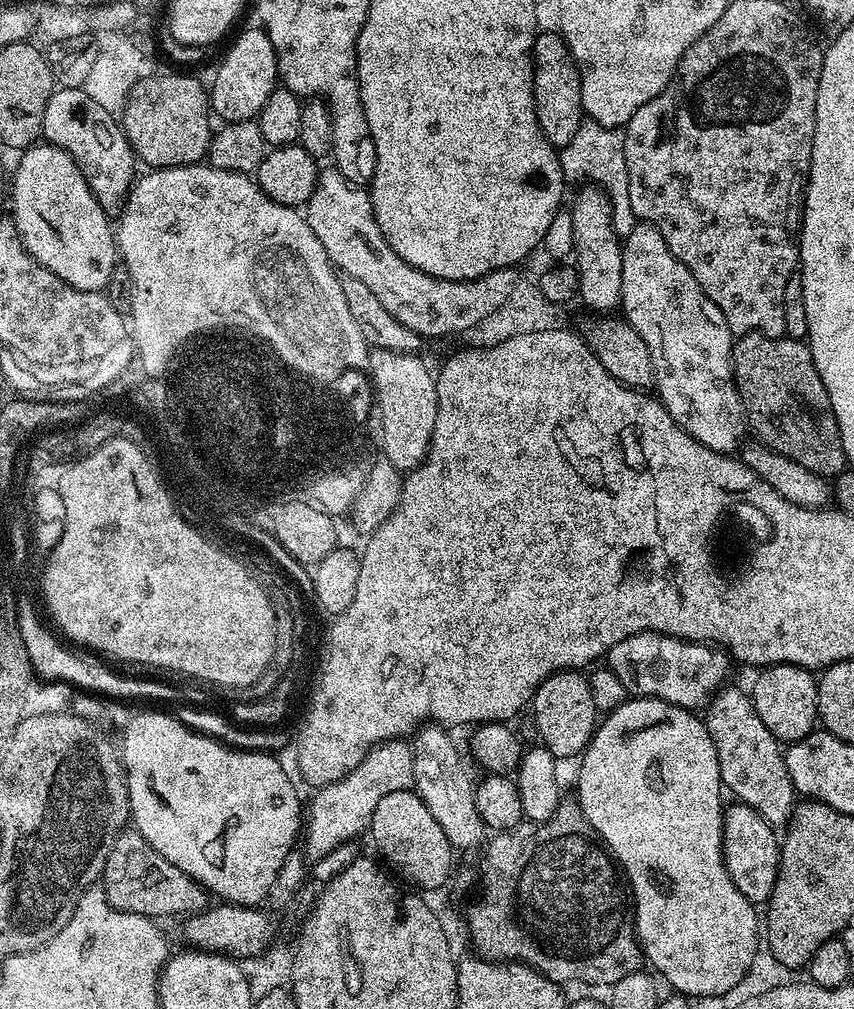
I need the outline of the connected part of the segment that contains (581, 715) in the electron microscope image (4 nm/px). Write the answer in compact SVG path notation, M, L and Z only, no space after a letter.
M580 670L558 673L536 693L536 698L530 705L531 711L536 711L539 743L560 762L570 759L571 756L579 757L592 743L592 733L598 727L596 694L593 685L588 685L584 675Z

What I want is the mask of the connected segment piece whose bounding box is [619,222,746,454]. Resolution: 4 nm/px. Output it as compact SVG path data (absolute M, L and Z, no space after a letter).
M638 222L630 230L630 234L623 237L622 247L624 253L622 254L622 290L620 291L619 307L621 309L624 308L624 312L622 312L623 319L627 320L632 329L638 333L642 338L642 342L646 342L646 350L650 350L655 395L670 414L670 418L674 418L674 422L678 422L678 426L682 426L682 430L689 432L695 440L710 446L710 450L715 452L735 453L735 448L737 447L737 451L742 444L740 435L746 432L746 417L744 407L741 406L740 399L736 393L736 382L732 379L732 346L734 337L731 330L726 326L726 318L722 318L722 310L718 310L718 306L714 306L714 302L710 302L710 298L704 293L702 286L698 286L694 274L690 274L690 270L686 270L686 266L682 266L682 262L678 262L678 258L674 258L670 246L666 246L666 238L662 238L662 234L654 225Z

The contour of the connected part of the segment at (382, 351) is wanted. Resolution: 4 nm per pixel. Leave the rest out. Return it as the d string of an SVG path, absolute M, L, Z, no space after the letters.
M377 346L369 351L366 365L366 372L372 375L370 388L374 393L375 403L378 405L378 412L380 408L384 415L384 428L388 431L388 444L383 445L384 452L389 456L390 462L404 474L417 468L428 455L428 443L432 440L436 421L436 378L433 369L428 369L420 358L411 352L391 352L388 348Z

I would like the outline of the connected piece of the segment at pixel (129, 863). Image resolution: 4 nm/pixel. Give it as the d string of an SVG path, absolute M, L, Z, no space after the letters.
M125 830L114 842L110 850L110 858L106 858L106 866L102 877L102 895L111 908L120 912L133 912L139 916L180 916L187 918L199 914L209 907L210 896L194 882L174 862L166 862L158 850L154 850L135 830Z

